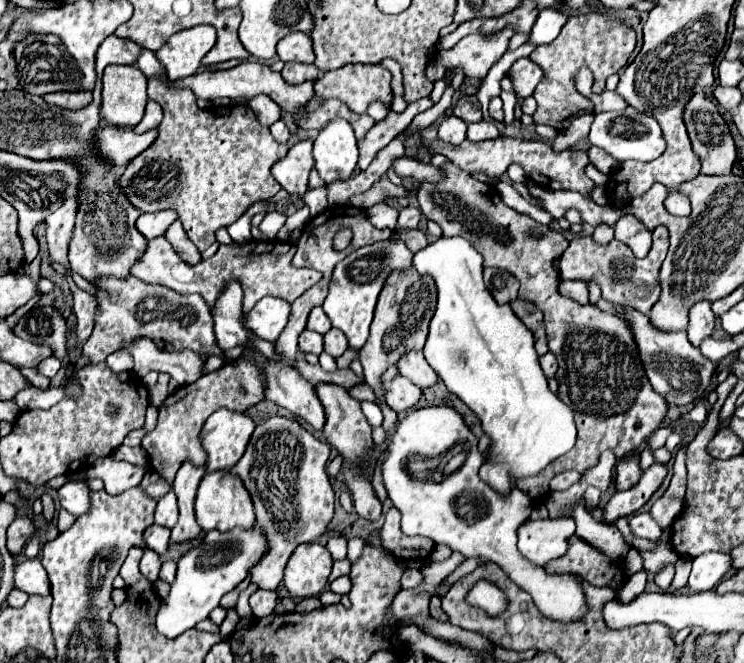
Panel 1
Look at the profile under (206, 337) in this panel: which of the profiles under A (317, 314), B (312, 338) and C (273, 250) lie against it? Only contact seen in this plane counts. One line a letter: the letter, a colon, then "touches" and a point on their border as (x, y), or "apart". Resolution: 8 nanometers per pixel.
A: apart
B: apart
C: touches (172, 289)

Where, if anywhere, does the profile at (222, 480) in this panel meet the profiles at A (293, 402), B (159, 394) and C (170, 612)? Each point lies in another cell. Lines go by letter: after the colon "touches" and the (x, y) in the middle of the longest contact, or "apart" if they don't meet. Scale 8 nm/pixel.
A: apart
B: apart
C: touches (230, 529)

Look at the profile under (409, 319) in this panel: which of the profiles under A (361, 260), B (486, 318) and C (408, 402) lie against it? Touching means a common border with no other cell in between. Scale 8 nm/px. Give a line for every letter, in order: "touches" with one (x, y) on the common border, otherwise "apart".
A: touches (376, 302)
B: touches (435, 303)
C: touches (383, 392)

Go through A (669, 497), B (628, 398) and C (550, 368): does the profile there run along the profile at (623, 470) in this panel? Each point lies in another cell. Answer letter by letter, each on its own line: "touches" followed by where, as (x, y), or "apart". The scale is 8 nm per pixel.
A: apart
B: touches (628, 455)
C: apart

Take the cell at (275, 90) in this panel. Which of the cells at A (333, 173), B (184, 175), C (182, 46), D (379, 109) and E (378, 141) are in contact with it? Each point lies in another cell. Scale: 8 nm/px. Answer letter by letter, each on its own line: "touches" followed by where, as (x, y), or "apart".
A: touches (346, 121)
B: touches (186, 87)
C: touches (184, 77)
D: touches (371, 117)
E: touches (367, 131)

